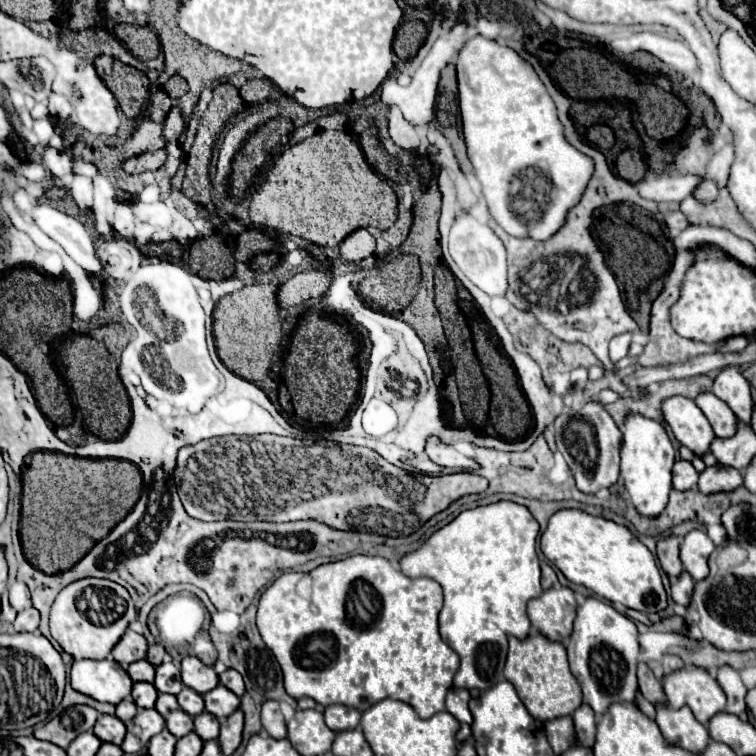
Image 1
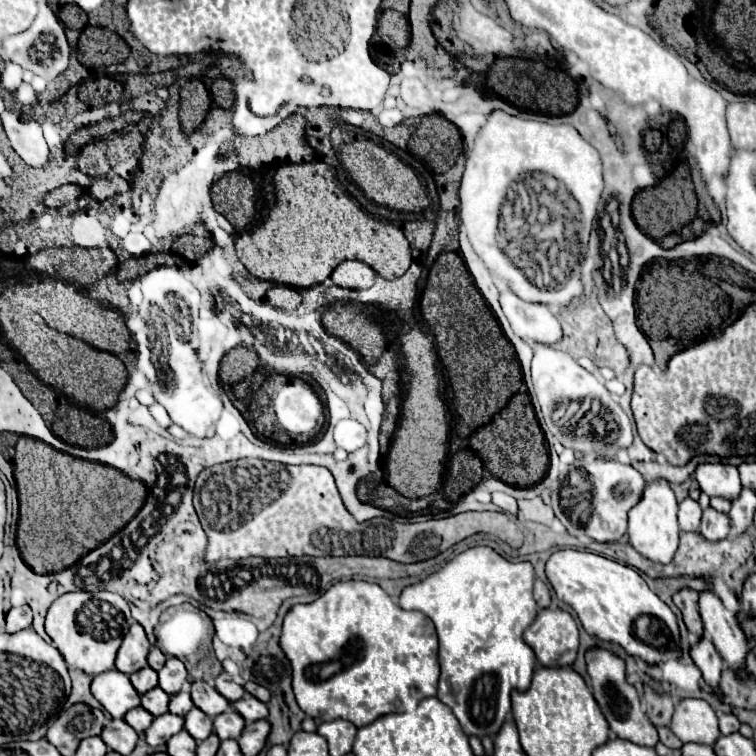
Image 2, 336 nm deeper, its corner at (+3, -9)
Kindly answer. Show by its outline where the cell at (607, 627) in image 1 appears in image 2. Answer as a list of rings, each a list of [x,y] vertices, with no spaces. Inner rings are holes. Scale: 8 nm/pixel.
[[[591,647],[585,653],[585,663],[587,663],[587,675],[589,675],[589,681],[591,681],[593,697],[595,697],[597,705],[601,707],[601,713],[605,715],[611,731],[617,737],[633,741],[637,745],[655,747],[655,743],[659,741],[657,729],[653,727],[653,723],[649,723],[649,717],[643,713],[635,687],[627,683],[625,661],[619,655],[615,655],[613,651],[609,651],[609,649]]]

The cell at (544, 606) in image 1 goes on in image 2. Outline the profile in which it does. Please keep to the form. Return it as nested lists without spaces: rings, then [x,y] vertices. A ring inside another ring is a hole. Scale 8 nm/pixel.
[[[541,609],[537,619],[523,631],[523,639],[543,667],[567,667],[577,657],[577,623],[563,609]]]

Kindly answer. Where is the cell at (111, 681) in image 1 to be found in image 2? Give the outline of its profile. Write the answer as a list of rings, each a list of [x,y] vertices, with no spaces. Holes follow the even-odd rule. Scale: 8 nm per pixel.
[[[117,669],[95,675],[91,681],[91,693],[115,719],[121,719],[129,709],[141,705],[139,693],[129,677]]]

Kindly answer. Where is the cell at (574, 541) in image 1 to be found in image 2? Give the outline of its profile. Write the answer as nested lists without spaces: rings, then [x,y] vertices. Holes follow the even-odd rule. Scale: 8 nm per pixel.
[[[559,549],[555,551],[545,567],[547,579],[555,589],[557,599],[571,605],[589,635],[603,641],[619,643],[629,655],[643,659],[645,663],[661,663],[667,659],[677,659],[681,655],[679,647],[679,627],[673,611],[649,589],[645,579],[637,569],[607,559],[603,555],[579,549]],[[639,615],[651,617],[651,643],[645,643],[637,635],[635,619]]]

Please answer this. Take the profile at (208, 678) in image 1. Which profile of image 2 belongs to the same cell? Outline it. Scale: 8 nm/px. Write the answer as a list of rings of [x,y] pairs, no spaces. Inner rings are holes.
[[[221,673],[221,675],[215,679],[215,689],[217,689],[225,699],[229,699],[229,701],[237,701],[237,699],[241,699],[241,697],[245,695],[245,689],[243,689],[241,685],[233,683],[227,673]]]

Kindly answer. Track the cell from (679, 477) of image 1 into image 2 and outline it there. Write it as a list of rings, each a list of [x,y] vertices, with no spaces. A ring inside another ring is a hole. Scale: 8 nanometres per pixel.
[[[687,497],[679,503],[679,525],[683,531],[699,531],[699,523],[701,523],[701,507],[695,499]]]

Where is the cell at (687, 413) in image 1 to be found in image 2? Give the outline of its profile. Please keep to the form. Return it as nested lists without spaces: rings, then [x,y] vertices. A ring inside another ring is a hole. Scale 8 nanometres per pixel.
[[[699,463],[695,469],[695,479],[703,493],[719,495],[725,499],[735,499],[741,491],[739,471],[735,465],[729,463]]]

